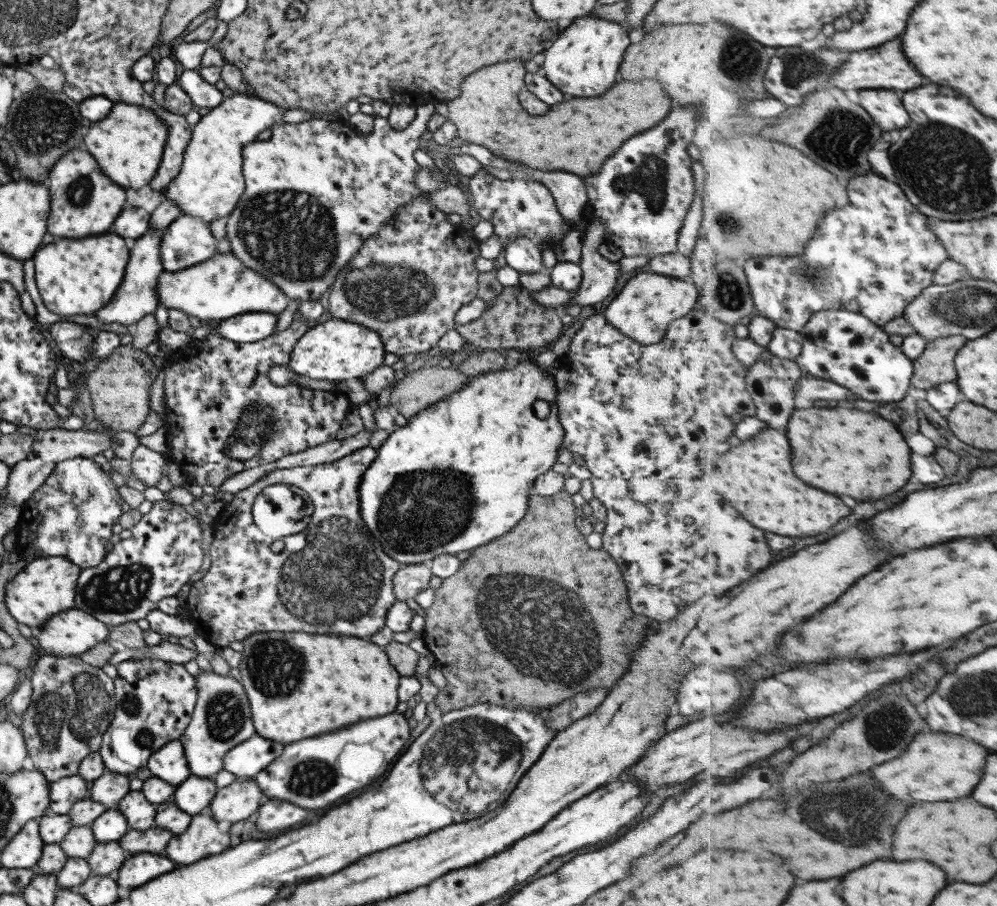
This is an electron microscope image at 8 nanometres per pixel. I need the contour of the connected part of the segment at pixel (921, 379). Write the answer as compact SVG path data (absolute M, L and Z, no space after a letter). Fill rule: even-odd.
M959 334L928 341L925 352L914 361L916 372L912 378L912 388L928 391L943 382L957 380L955 356L965 342L967 337Z

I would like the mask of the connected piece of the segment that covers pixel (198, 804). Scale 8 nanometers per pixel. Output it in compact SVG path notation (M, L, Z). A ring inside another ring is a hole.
M190 774L175 787L171 801L179 810L185 811L190 817L195 816L208 808L216 789L217 787L212 780Z

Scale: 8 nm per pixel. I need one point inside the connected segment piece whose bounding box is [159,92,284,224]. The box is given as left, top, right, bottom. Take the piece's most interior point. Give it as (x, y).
(209, 183)

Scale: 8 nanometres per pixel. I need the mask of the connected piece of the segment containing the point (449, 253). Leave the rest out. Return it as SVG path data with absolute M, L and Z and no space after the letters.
M425 196L413 198L389 216L337 274L329 286L326 310L333 319L352 321L376 332L385 353L391 352L398 357L410 352L416 356L429 354L431 348L436 349L441 336L454 328L457 310L476 297L479 272L473 262L479 255L479 242L472 232L451 224L447 214L435 209Z

